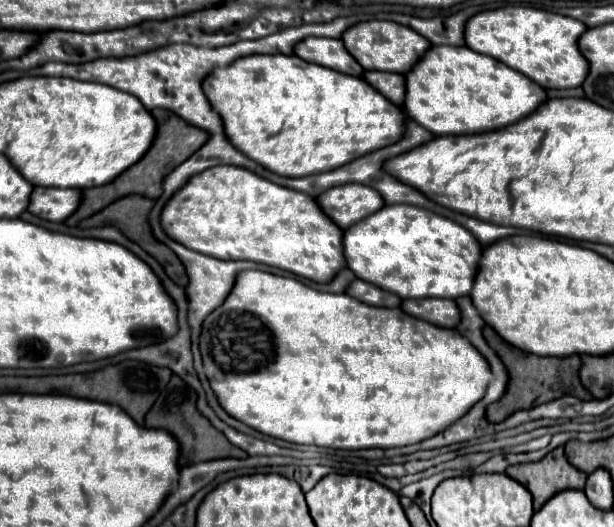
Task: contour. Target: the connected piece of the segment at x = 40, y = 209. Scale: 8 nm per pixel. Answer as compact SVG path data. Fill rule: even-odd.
M34 188L28 212L50 222L64 222L80 204L80 192L72 188Z

